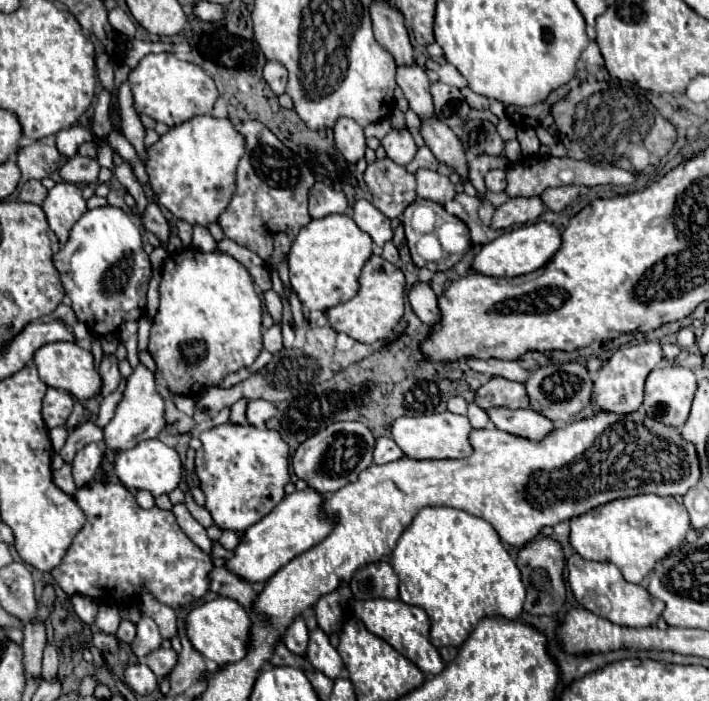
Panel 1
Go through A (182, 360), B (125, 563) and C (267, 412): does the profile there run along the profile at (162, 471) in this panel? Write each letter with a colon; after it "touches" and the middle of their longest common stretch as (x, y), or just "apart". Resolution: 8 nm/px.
A: apart
B: touches (126, 487)
C: apart

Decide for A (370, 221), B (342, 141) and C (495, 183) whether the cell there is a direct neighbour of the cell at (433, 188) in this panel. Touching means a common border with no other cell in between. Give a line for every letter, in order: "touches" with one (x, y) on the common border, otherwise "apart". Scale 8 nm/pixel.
A: apart
B: apart
C: apart

